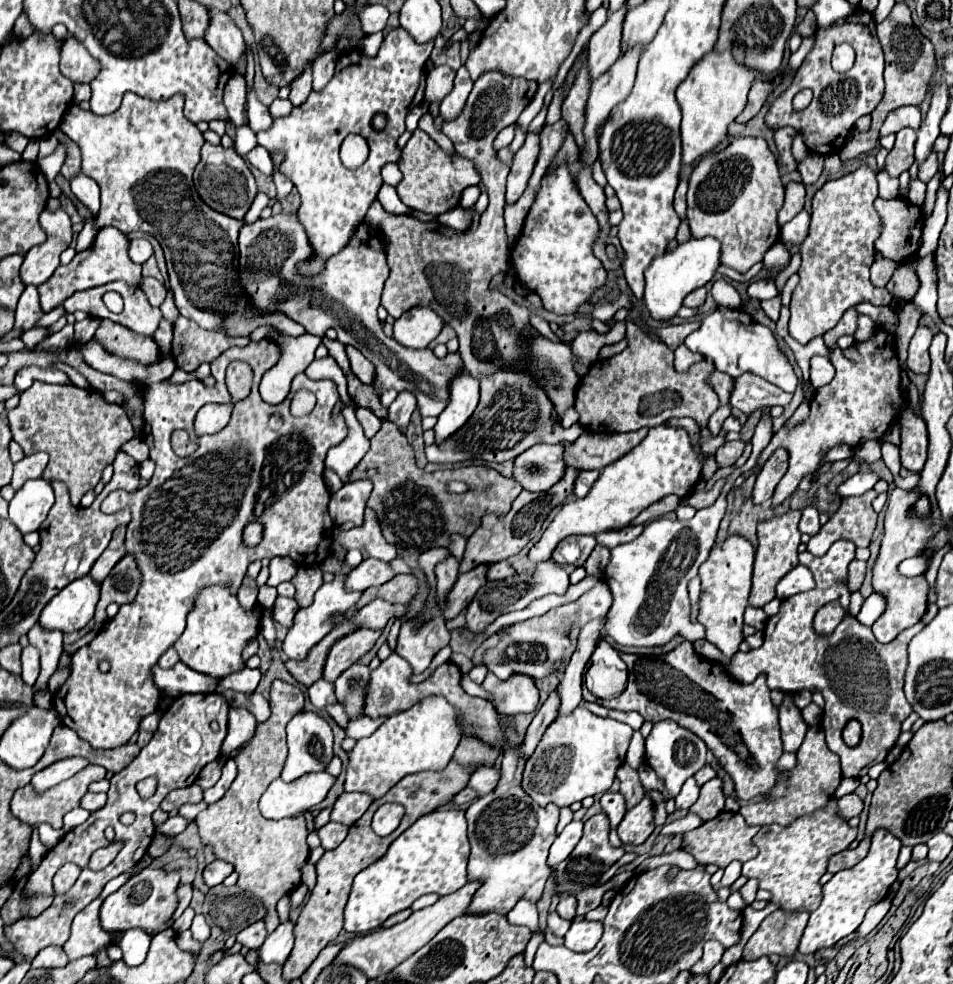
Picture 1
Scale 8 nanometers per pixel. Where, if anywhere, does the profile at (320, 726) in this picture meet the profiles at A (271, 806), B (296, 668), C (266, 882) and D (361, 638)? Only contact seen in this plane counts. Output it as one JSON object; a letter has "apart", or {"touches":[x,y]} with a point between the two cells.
{"A":{"touches":[301,776]},"B":"apart","C":{"touches":[287,742]},"D":"apart"}

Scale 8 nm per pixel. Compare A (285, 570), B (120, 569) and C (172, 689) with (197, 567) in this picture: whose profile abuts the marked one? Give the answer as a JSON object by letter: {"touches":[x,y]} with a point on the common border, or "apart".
{"A":{"touches":[287,557]},"B":{"touches":[140,578]},"C":{"touches":[154,682]}}

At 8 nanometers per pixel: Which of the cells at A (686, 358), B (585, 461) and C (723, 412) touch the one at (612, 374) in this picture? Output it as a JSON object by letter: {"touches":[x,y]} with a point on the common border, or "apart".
{"A":{"touches":[687,368]},"B":{"touches":[616,432]},"C":{"touches":[711,414]}}

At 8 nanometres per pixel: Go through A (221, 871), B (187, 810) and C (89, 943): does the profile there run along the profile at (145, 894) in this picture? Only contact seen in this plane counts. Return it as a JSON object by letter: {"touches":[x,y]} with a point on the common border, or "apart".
{"A":"apart","B":"apart","C":{"touches":[100,921]}}

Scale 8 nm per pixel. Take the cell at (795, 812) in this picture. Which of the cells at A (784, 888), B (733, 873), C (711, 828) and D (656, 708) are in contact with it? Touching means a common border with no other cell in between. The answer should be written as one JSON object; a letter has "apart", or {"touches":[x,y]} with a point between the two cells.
{"A":{"touches":[796,817]},"B":"apart","C":{"touches":[745,820]},"D":{"touches":[775,784]}}

